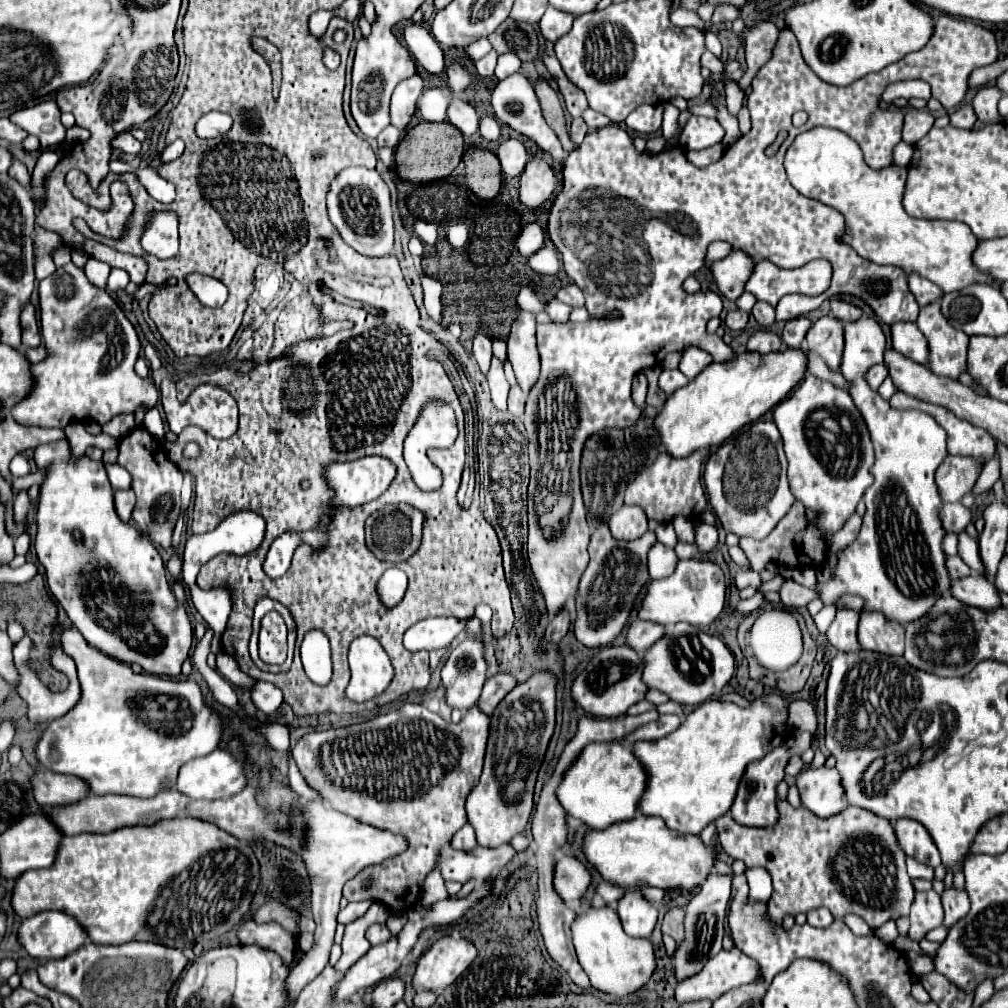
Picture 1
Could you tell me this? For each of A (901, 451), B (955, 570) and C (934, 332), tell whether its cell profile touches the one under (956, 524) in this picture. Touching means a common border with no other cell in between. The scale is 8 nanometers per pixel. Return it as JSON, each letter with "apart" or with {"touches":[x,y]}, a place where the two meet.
{"A":{"touches":[941,518]},"B":"apart","C":"apart"}

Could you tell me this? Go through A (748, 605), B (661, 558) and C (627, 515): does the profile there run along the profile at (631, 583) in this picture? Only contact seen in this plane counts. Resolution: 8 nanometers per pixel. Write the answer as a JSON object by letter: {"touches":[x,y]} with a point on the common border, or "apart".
{"A":"apart","B":{"touches":[646,562]},"C":{"touches":[623,540]}}

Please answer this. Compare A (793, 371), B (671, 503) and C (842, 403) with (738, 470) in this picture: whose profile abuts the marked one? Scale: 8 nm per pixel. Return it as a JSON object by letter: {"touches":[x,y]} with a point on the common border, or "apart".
{"A":{"touches":[738,430]},"B":{"touches":[702,483]},"C":{"touches":[786,458]}}

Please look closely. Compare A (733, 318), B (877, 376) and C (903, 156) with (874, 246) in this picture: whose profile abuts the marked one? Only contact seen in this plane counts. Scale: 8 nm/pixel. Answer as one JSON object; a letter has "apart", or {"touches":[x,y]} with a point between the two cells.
{"A":"apart","B":"apart","C":{"touches":[899,165]}}

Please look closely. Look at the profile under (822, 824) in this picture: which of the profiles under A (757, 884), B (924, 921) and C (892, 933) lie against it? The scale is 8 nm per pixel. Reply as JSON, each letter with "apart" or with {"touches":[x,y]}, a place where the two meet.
{"A":{"touches":[771,879]},"B":{"touches":[911,903]},"C":{"touches":[884,923]}}

